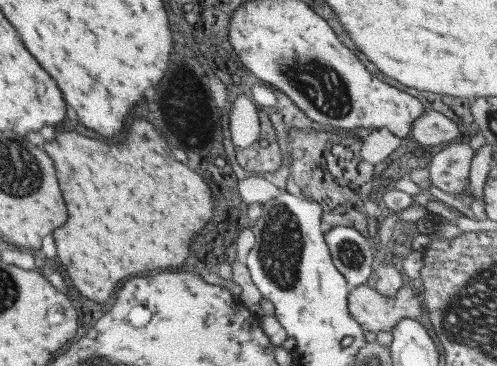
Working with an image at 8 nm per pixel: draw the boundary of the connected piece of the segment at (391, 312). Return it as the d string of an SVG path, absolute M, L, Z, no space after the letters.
M367 284L349 288L347 309L349 315L361 326L363 332L388 331L400 319L418 319L422 308L416 291L401 286L394 296L381 295Z

